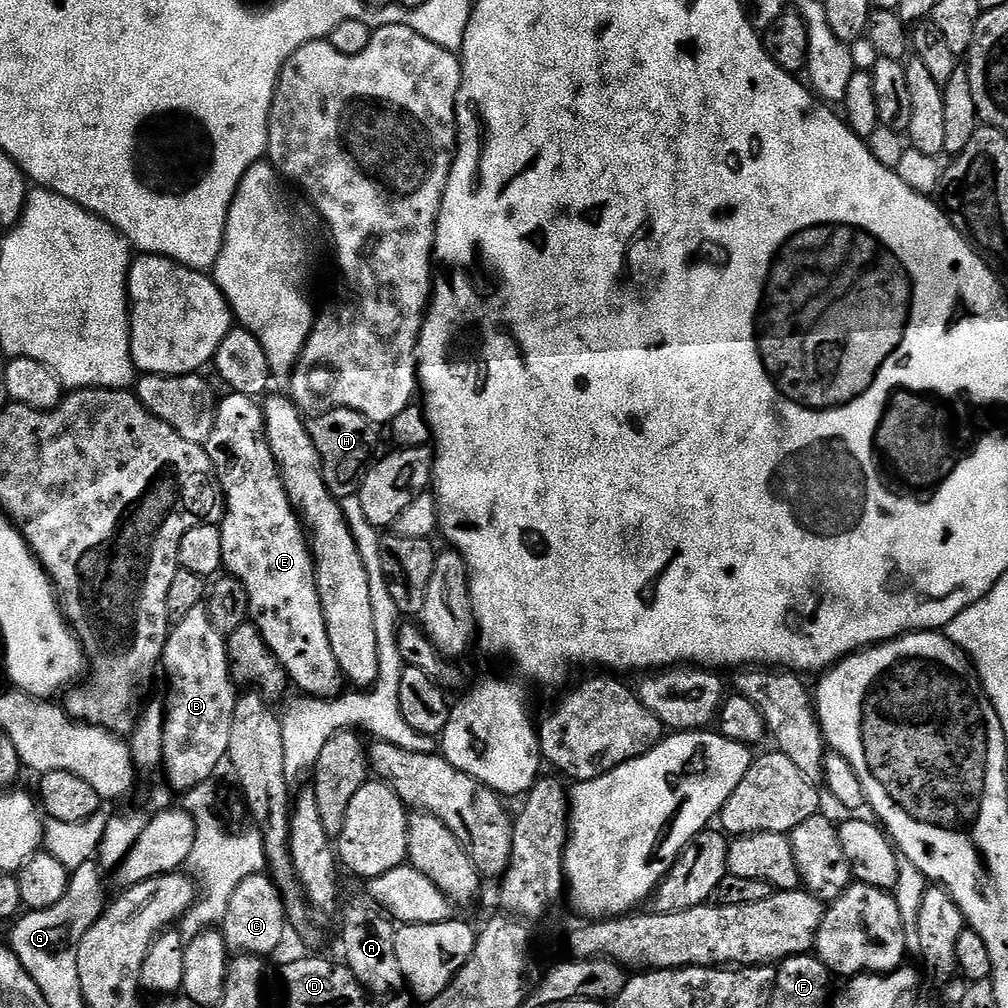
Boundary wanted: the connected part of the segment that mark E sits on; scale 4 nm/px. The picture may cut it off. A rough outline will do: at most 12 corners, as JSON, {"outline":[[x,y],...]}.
{"outline":[[253,397],[203,444],[224,493],[223,571],[308,698],[346,681],[316,563]]}

